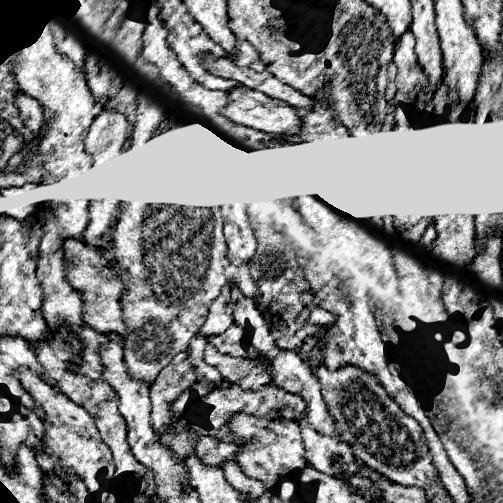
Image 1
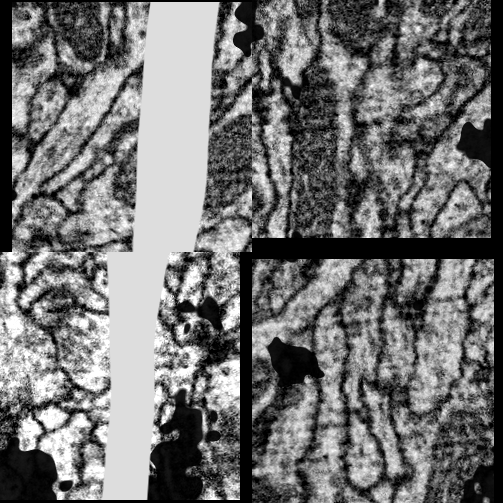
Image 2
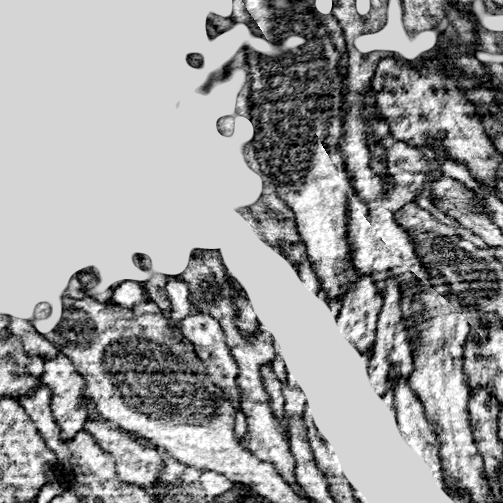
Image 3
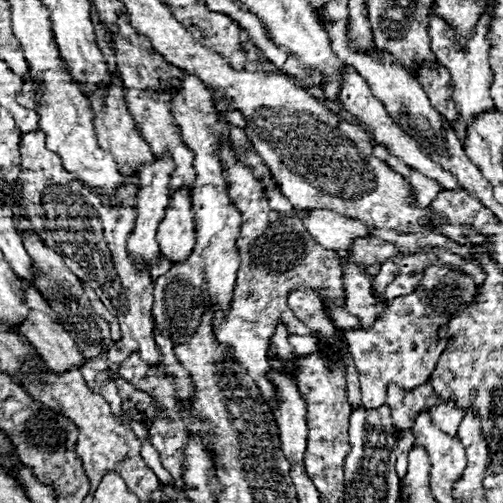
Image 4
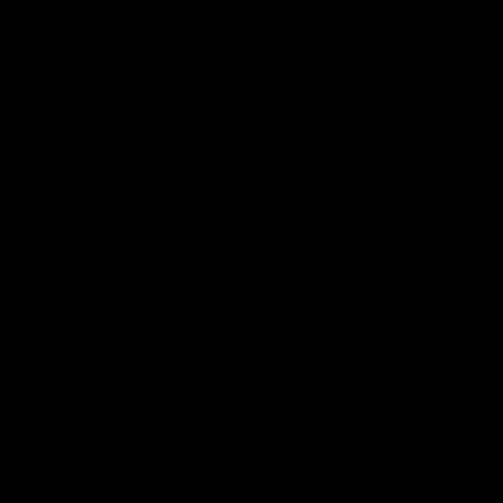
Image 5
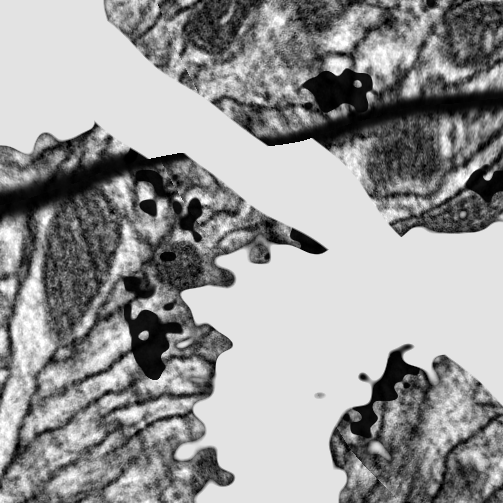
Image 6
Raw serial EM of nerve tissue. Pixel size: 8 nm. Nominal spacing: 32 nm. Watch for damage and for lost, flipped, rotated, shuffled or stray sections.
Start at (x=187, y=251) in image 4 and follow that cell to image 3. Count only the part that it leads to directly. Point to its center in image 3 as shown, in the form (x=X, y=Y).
(x=357, y=319)

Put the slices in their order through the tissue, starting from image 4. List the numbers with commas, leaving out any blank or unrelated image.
4, 2, 6, 1, 3

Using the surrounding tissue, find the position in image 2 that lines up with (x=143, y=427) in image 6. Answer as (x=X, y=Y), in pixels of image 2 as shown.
(x=389, y=399)

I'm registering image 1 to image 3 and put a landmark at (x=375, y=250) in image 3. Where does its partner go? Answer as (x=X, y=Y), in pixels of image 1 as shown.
(x=322, y=129)

